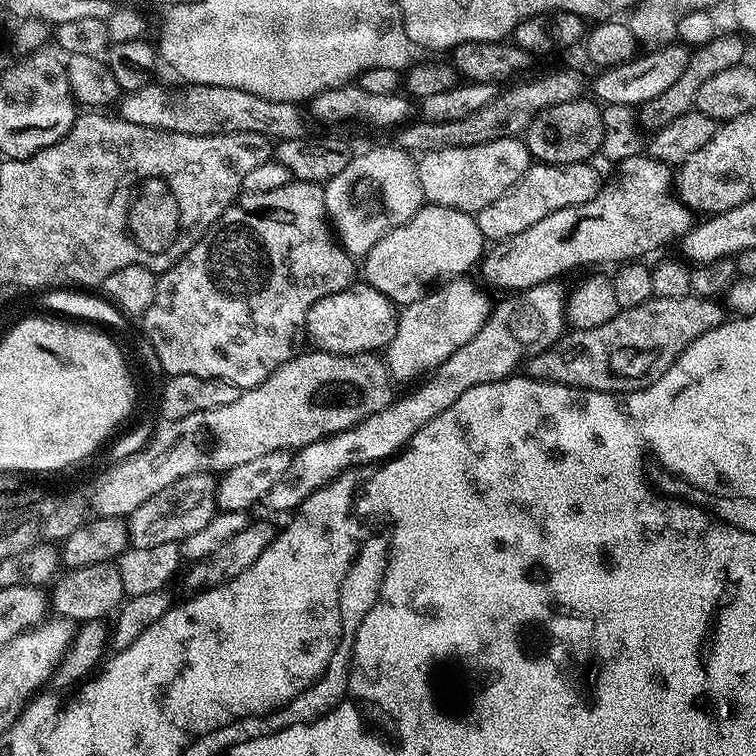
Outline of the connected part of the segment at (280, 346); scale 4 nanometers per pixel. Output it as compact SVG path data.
M293 180L292 183L282 186L278 190L269 190L267 194L244 194L237 199L235 204L229 206L220 217L213 222L211 228L192 249L183 256L179 262L165 272L159 273L156 285L160 292L155 295L154 302L150 302L150 310L146 310L142 317L144 323L143 335L150 345L151 351L156 351L156 360L165 368L168 376L178 374L194 374L198 378L210 378L225 380L241 390L246 388L257 388L278 366L282 366L297 355L296 343L306 336L306 325L308 312L322 298L330 294L345 292L352 287L358 276L357 261L349 254L334 235L328 219L328 211L324 205L324 190L319 184L311 184L305 180Z

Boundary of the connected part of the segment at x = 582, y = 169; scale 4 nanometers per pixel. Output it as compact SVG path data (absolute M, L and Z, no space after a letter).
M539 162L529 163L526 174L497 198L490 202L490 206L482 206L480 212L475 213L478 222L478 230L482 230L485 241L507 242L522 230L530 230L534 222L542 222L550 214L558 210L566 210L574 206L582 206L590 202L600 193L602 175L595 168L595 163L585 162L582 164L541 164Z

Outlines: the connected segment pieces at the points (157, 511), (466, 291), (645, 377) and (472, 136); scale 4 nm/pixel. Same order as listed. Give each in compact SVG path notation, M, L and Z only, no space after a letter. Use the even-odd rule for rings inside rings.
M199 471L166 486L166 490L158 490L154 498L142 502L142 506L127 517L129 545L149 548L162 542L179 542L190 534L198 534L198 530L202 530L202 526L206 526L218 511L217 485L218 480L213 473Z
M472 278L441 283L427 296L399 309L396 333L386 349L386 367L393 381L412 380L415 376L435 373L437 366L446 362L458 346L466 346L466 342L482 330L494 304L488 301L487 294L474 281L468 279Z
M689 294L678 298L655 297L642 306L625 308L621 310L610 322L602 322L602 326L593 328L577 328L565 331L559 340L546 350L534 352L526 361L527 375L533 380L545 380L551 384L565 384L571 388L585 388L586 390L598 390L599 392L637 392L639 388L650 386L670 370L670 366L706 330L716 328L723 324L726 312L719 308L715 299L706 296Z
M561 66L553 72L546 73L545 76L538 77L537 80L521 79L505 87L490 102L486 102L482 110L474 110L474 114L470 114L467 118L458 118L458 122L433 122L431 118L424 118L418 124L409 123L400 130L402 132L398 140L399 147L406 152L423 154L447 148L478 146L486 142L494 142L503 136L519 137L527 133L530 122L542 110L550 106L562 106L562 102L578 100L585 95L586 80L584 84L582 73L580 68Z

